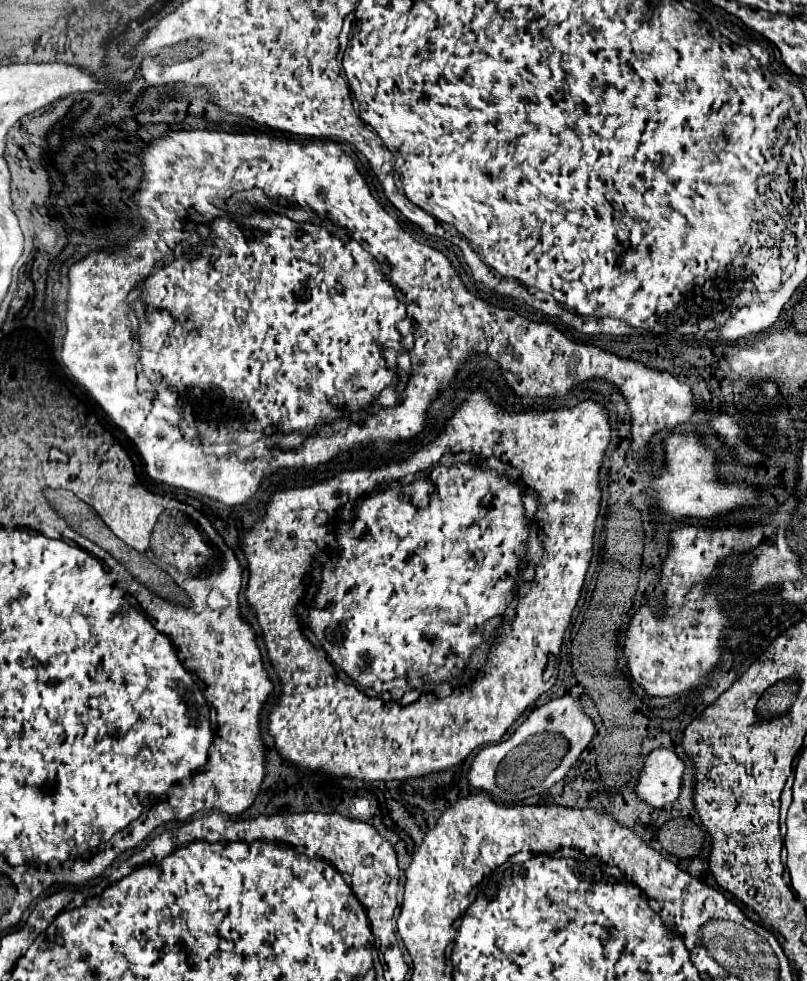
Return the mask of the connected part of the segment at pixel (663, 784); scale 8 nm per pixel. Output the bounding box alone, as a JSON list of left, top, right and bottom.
[634,749,684,807]

